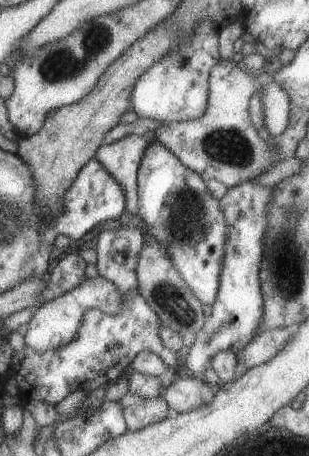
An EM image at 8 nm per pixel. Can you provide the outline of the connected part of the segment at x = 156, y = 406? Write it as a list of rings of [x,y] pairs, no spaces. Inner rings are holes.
[[[127,391],[118,401],[122,406],[123,422],[129,431],[138,431],[147,425],[166,419],[169,414],[167,403],[161,396],[142,399]]]

